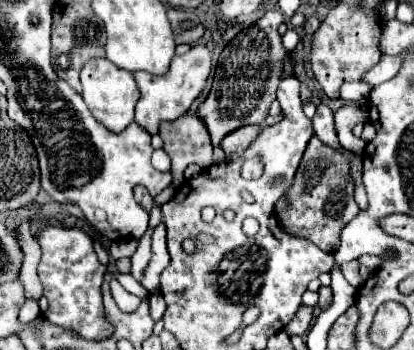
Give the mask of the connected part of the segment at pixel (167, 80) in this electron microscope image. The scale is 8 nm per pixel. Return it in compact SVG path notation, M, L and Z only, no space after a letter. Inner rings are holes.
M199 59L199 61L171 61L169 71L165 75L151 75L145 71L135 73L135 81L141 93L141 99L135 107L134 120L147 129L151 135L157 133L161 121L173 121L181 117L185 111L189 111L191 103L199 97L199 93L205 87L205 81L211 71L211 59Z

